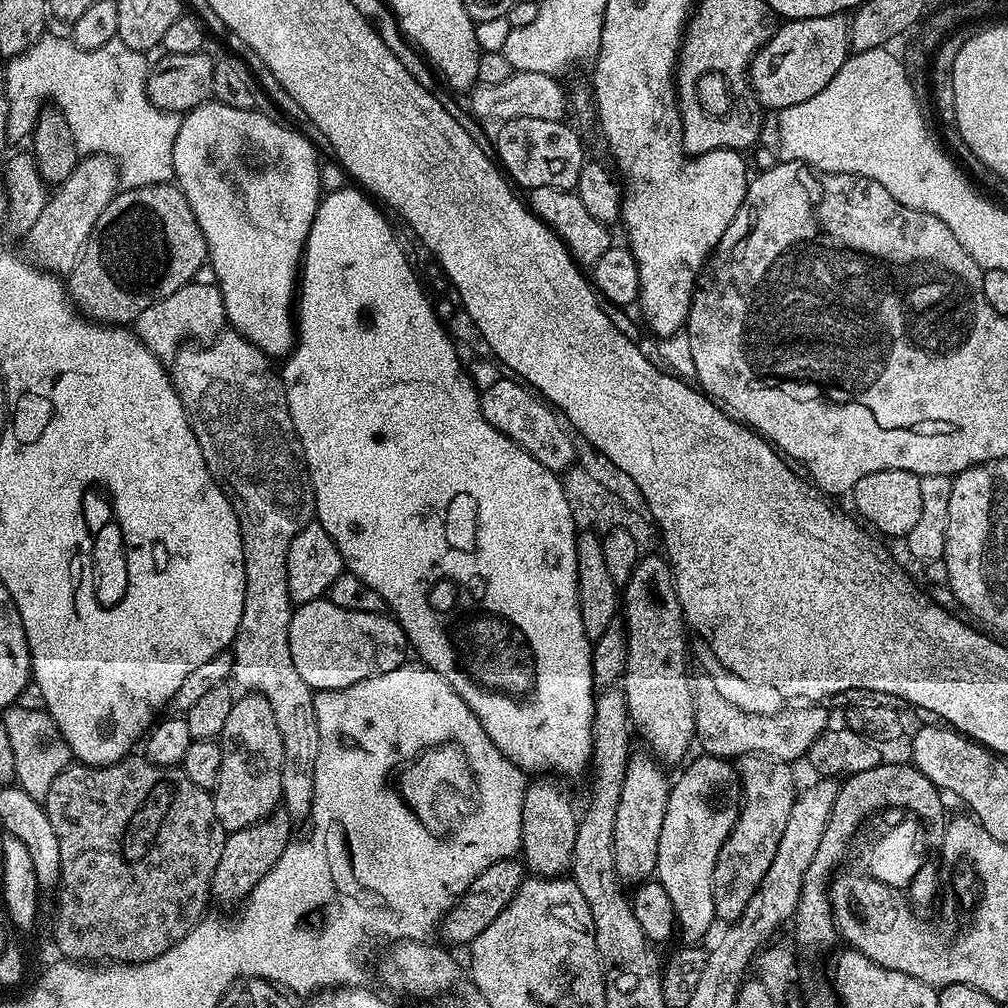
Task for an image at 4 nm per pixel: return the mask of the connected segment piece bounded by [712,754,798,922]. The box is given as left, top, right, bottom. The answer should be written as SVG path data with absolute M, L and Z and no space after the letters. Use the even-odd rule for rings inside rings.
M763 754L739 757L738 783L742 793L740 817L720 848L712 879L717 921L733 922L740 919L754 890L758 890L762 878L766 878L770 862L774 862L778 841L786 830L786 822L790 822L790 810L798 795L792 768L791 763Z

